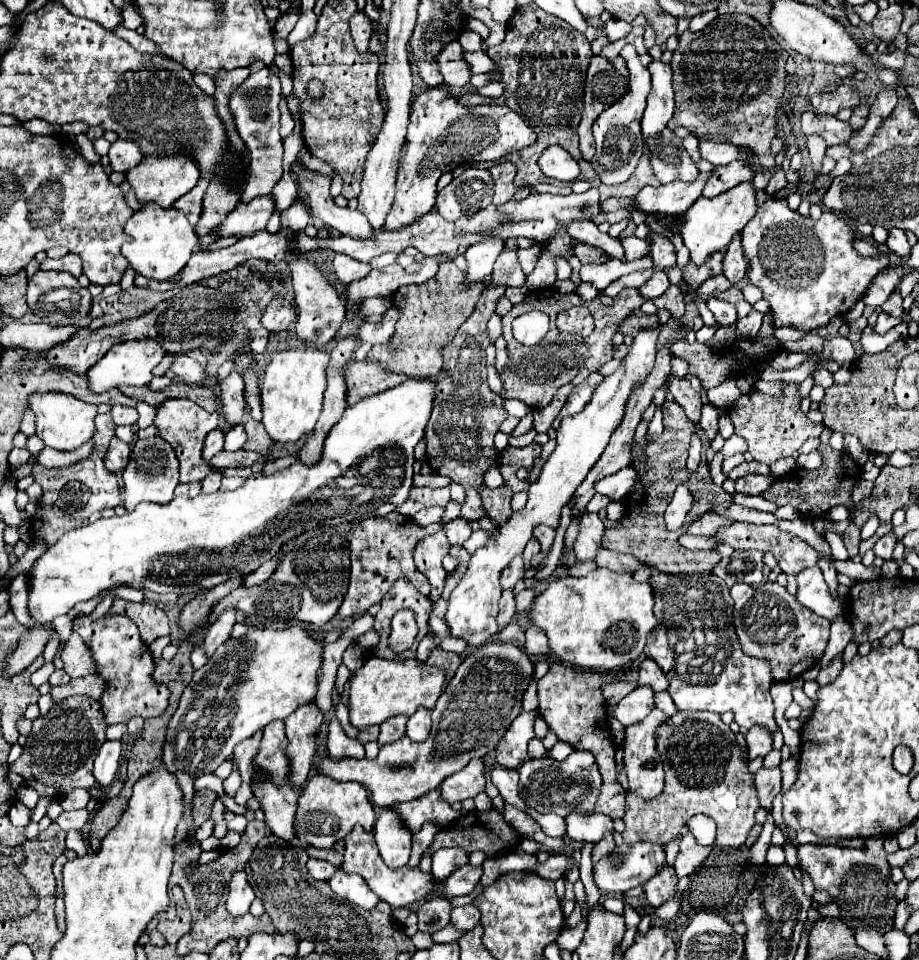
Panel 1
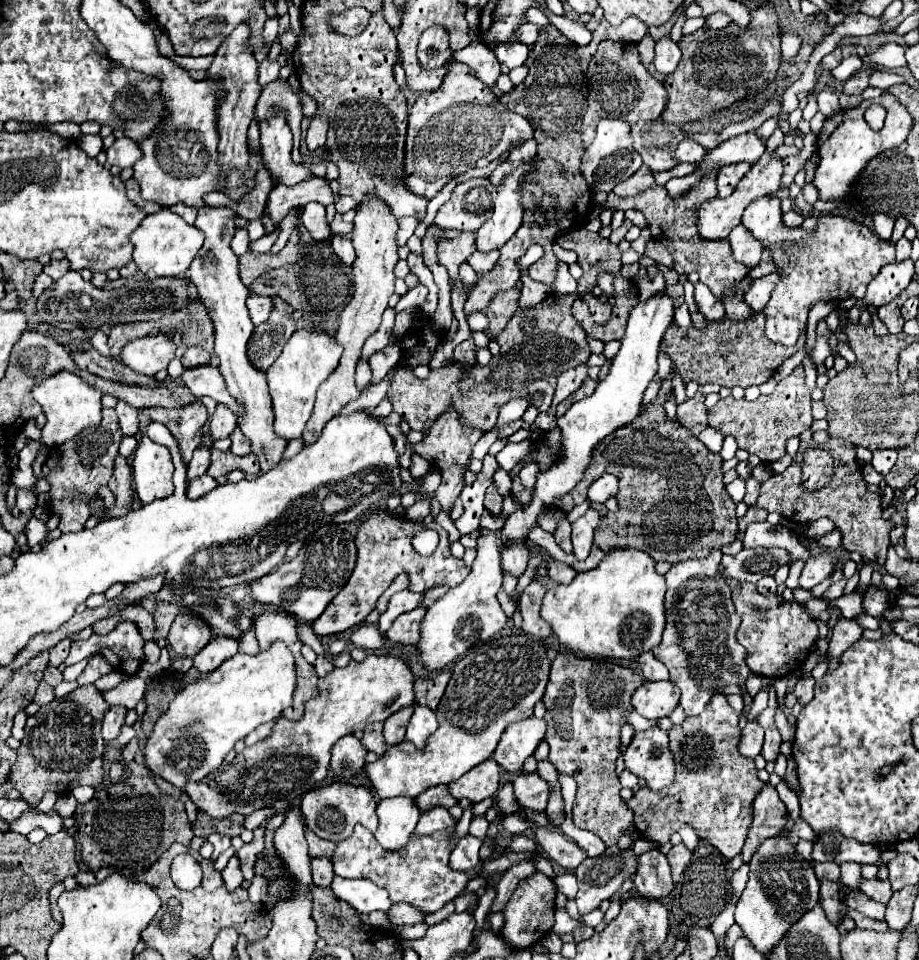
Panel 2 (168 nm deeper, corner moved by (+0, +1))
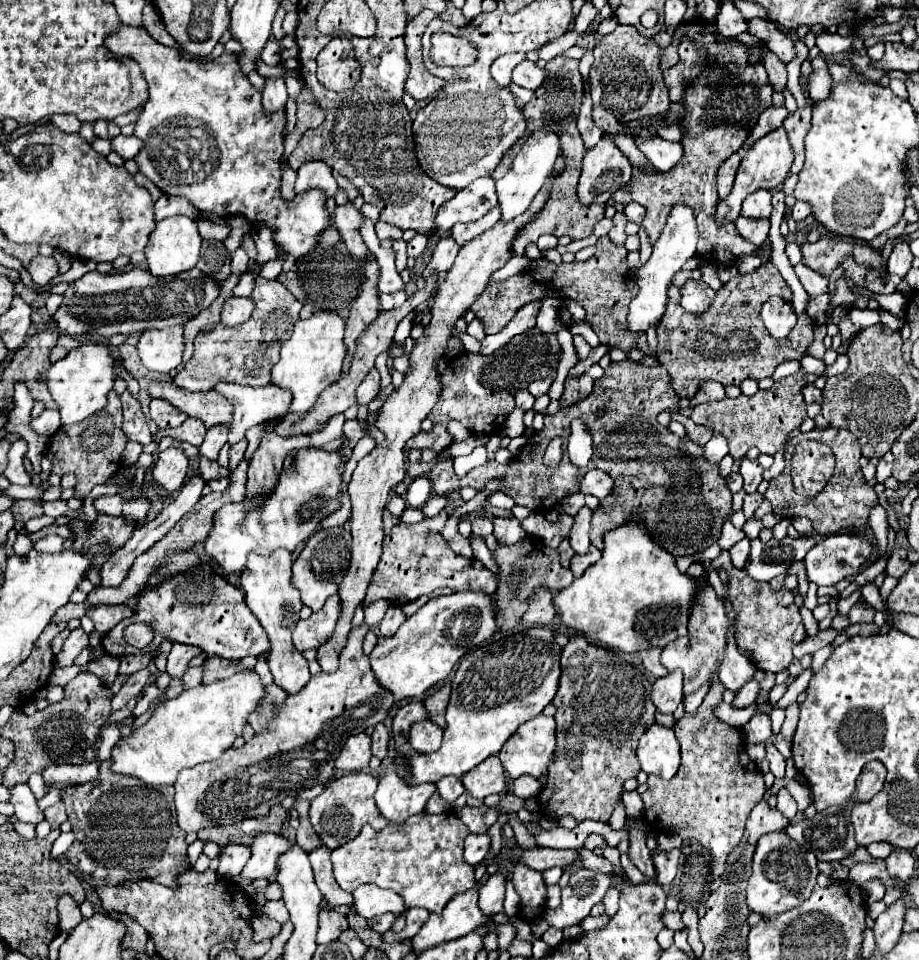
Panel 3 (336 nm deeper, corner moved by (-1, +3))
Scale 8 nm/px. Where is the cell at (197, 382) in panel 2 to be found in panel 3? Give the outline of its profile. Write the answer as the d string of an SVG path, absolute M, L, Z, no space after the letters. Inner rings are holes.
M217 382L213 386L215 392L225 396L237 410L233 412L231 428L227 440L230 446L245 438L245 432L267 418L285 416L287 406L291 404L291 394L287 390L279 390L273 384L251 388L233 382Z

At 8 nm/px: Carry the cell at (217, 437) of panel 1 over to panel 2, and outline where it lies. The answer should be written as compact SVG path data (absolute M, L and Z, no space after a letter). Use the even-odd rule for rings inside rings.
M196 448L192 460L188 462L188 472L186 472L186 482L206 474L208 470L208 462L210 462L210 448Z

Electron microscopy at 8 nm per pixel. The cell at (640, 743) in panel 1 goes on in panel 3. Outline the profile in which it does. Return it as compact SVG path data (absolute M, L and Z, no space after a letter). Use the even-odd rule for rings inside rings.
M653 724L639 738L637 760L641 770L669 780L679 768L679 744L675 740L673 728Z

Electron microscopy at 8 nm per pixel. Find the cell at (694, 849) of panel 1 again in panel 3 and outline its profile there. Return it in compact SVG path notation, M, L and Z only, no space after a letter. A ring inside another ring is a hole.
M669 850L653 856L655 868L657 868L657 882L661 886L669 886L675 880L679 858L681 858L681 850Z

